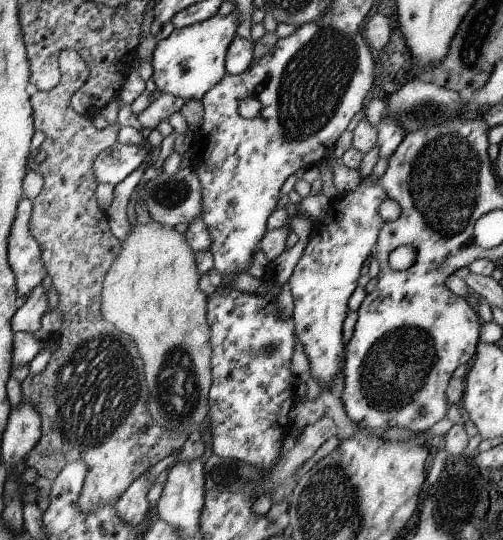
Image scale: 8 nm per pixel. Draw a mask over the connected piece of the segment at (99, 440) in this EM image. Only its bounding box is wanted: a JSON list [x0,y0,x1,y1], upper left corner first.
[22,49,173,513]

